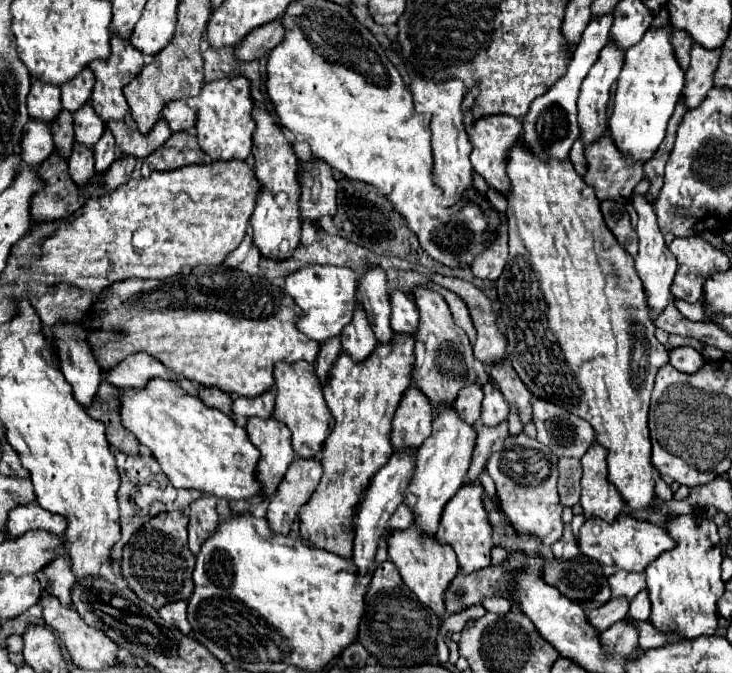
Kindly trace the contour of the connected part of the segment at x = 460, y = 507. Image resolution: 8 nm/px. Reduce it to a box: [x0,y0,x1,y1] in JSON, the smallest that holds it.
[437,484,493,572]

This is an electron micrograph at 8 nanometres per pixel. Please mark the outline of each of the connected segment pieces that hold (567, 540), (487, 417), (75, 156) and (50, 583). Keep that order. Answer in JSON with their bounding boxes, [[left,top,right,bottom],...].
[[551,524,579,558],[481,382,509,426],[69,142,95,182],[41,556,73,608]]

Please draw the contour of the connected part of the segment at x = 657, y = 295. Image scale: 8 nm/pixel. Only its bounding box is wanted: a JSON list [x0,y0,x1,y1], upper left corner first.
[633,194,677,318]

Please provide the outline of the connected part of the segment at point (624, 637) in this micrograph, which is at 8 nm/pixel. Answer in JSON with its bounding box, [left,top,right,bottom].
[601,622,639,656]

